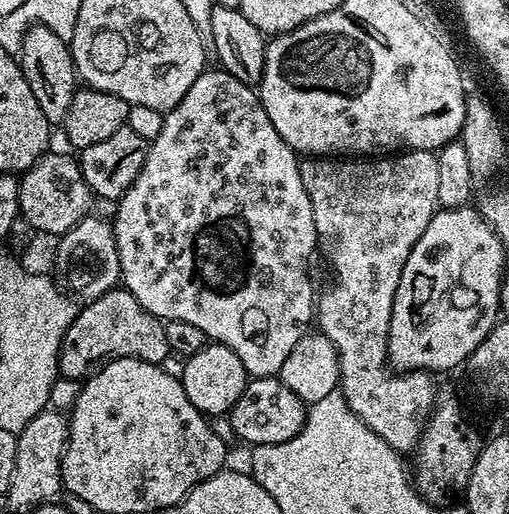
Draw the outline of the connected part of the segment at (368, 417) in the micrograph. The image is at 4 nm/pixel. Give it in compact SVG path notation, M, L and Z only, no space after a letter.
M402 150L397 154L382 154L377 158L306 158L300 163L300 178L304 182L304 190L308 190L308 198L312 202L312 218L316 218L316 230L319 237L323 241L330 240L331 246L334 247L334 257L330 260L331 266L334 267L334 281L331 282L330 289L323 296L321 293L317 297L316 328L317 331L323 332L329 338L332 346L336 346L338 351L340 390L351 410L371 430L380 434L380 438L384 438L384 442L388 442L388 446L395 448L399 454L413 453L424 427L424 421L436 400L436 395L434 396L435 377L429 372L398 372L395 374L388 363L386 347L388 346L388 326L392 322L392 302L396 298L396 286L400 286L400 274L404 274L404 262L408 262L408 254L412 254L412 246L416 246L420 234L424 234L424 230L428 230L428 222L432 222L434 213L440 208L438 202L440 194L438 157L434 152L425 152L424 150L415 152Z

